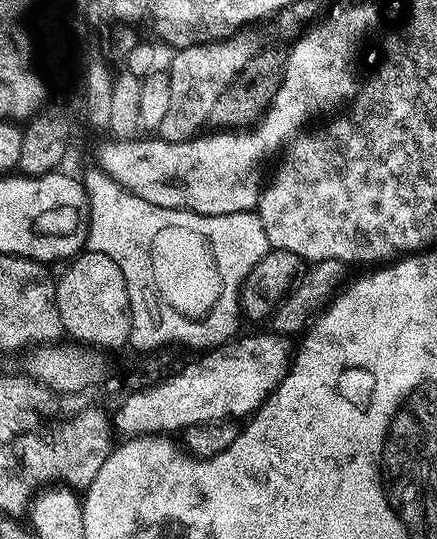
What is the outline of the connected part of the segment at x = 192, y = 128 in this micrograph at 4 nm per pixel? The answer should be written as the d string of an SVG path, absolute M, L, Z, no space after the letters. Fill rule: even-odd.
M224 40L220 41L204 41L202 45L192 45L191 47L187 47L186 49L178 49L174 52L173 62L171 63L171 67L168 71L169 78L169 86L171 87L171 100L167 103L167 111L163 111L163 115L156 122L157 125L157 133L156 136L160 138L162 141L191 141L194 137L198 136L202 132L201 124L206 124L206 121L209 118L209 112L211 111L211 107L213 106L213 101L226 89L226 87L231 84L231 82L236 78L237 74L241 71L241 66L246 65L249 62L250 54L248 52L245 53L245 49L241 45L229 45L233 43L226 43Z

